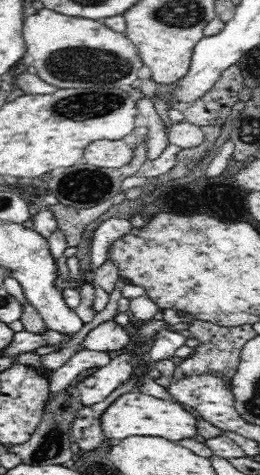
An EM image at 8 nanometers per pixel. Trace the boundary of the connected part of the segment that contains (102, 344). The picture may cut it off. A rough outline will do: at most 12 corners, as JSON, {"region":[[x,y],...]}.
{"region":[[114,319],[96,326],[84,349],[119,351],[130,334]]}

